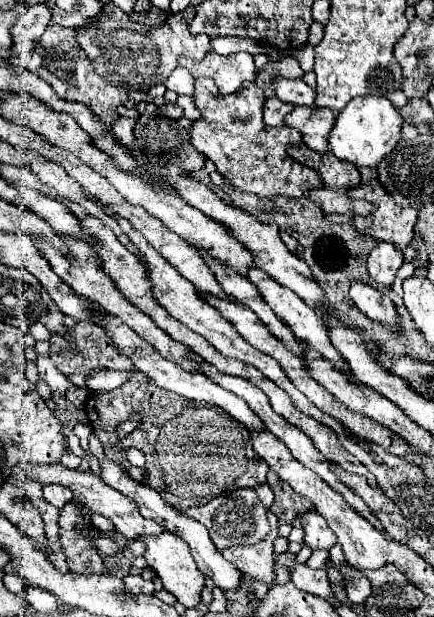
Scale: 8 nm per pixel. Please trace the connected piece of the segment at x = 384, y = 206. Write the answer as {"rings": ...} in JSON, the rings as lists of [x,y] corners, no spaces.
{"rings":[[[371,180],[355,190],[349,190],[351,198],[363,198],[377,206],[377,210],[369,216],[355,216],[353,226],[357,232],[371,236],[379,242],[389,242],[397,248],[405,248],[413,238],[415,226],[415,210],[399,208],[393,198],[379,186],[379,182]]]}

